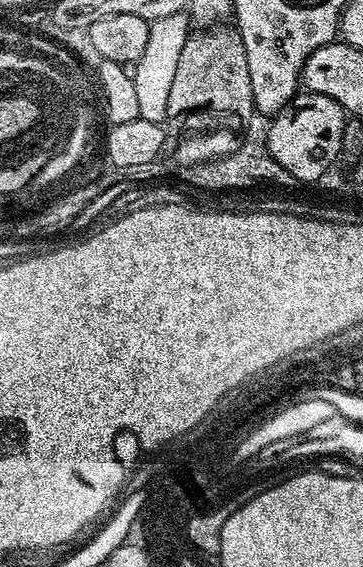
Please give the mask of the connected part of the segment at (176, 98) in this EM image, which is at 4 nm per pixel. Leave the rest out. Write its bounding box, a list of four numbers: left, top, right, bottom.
[166,23,255,121]

